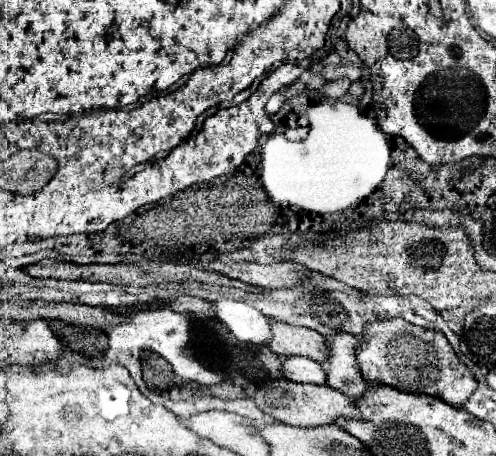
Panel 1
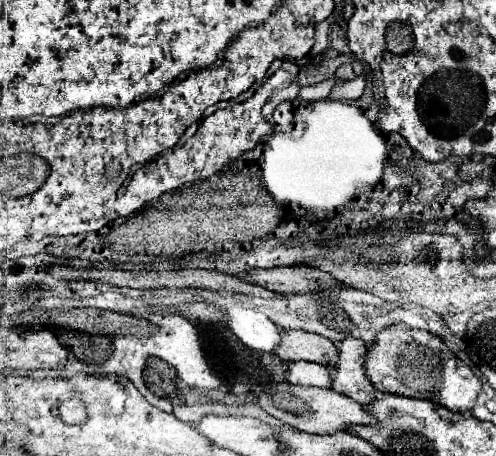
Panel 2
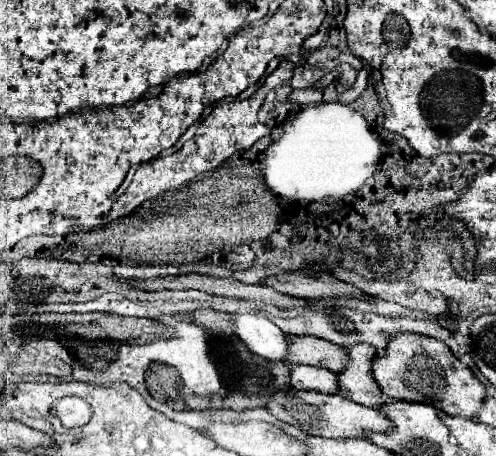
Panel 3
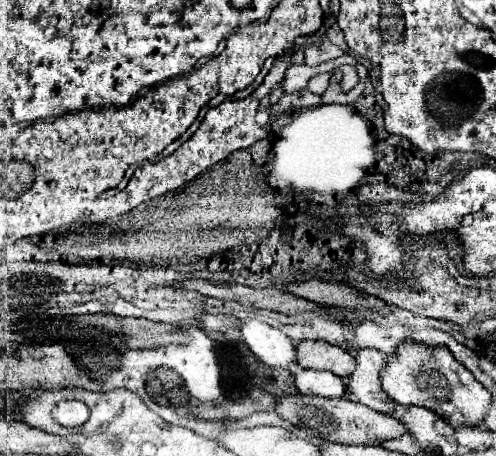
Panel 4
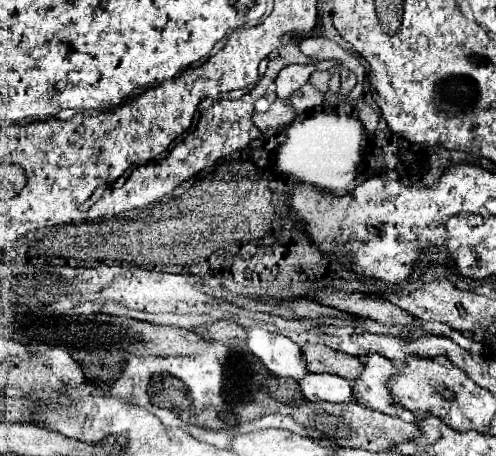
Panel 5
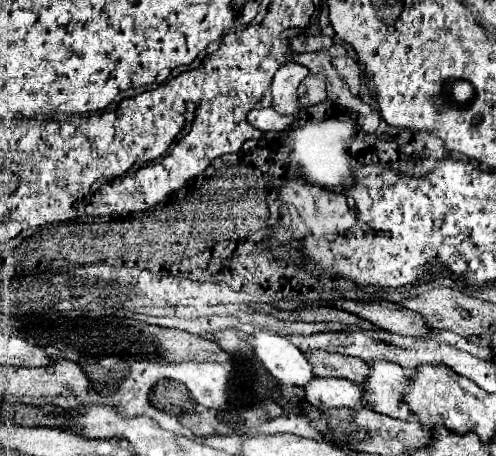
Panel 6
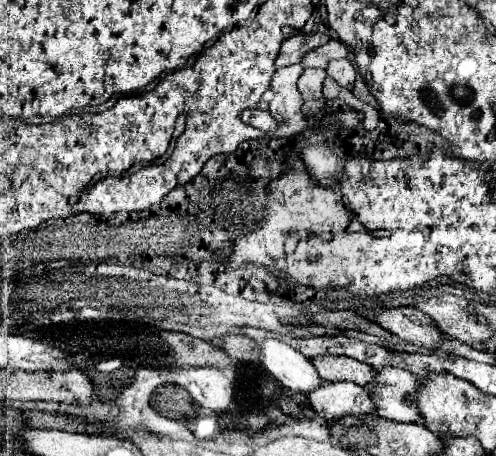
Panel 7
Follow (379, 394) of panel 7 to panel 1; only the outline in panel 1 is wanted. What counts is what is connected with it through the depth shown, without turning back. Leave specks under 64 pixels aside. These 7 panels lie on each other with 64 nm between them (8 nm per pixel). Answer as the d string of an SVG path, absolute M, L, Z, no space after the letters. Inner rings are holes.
M336 334L336 336L330 336L328 338L328 360L324 362L324 370L326 370L326 384L340 390L342 394L346 394L348 398L358 398L360 394L366 392L368 388L368 382L360 376L360 368L358 368L358 362L356 362L356 350L358 346L358 338L352 336L352 334Z

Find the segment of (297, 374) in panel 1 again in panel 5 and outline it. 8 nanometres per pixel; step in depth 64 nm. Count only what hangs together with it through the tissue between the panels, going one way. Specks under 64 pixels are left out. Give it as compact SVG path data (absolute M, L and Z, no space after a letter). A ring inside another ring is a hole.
M308 372L304 380L298 382L300 390L308 400L326 400L326 402L352 402L352 384L346 378L334 374L312 374Z

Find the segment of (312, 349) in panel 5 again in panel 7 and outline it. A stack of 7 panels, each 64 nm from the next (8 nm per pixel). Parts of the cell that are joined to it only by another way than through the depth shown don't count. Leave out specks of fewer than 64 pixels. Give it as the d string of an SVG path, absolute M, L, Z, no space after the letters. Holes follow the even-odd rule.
M316 356L312 360L322 380L340 382L348 380L358 386L368 386L374 380L374 368L346 356Z

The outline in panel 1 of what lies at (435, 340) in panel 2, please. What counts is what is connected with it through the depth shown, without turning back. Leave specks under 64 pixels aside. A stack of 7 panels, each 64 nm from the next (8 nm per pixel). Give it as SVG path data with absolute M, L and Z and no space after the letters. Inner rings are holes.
M404 318L368 322L356 348L356 360L364 380L370 384L388 384L402 392L430 394L456 408L464 406L478 386L442 332L414 326Z

